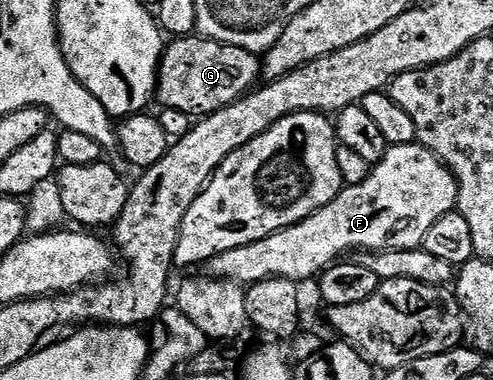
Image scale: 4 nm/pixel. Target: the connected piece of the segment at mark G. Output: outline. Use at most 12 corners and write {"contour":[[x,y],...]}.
{"contour":[[178,36],[156,102],[201,120],[255,89],[259,55]]}

